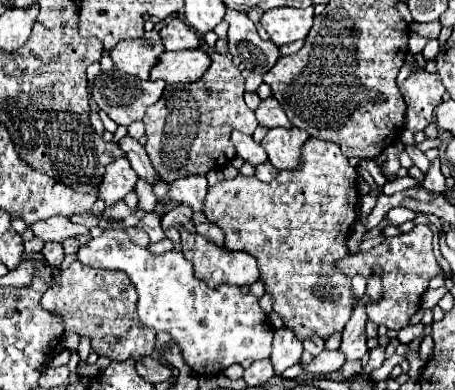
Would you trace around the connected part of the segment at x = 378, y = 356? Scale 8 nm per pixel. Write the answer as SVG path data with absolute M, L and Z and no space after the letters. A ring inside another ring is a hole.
M376 347L376 349L370 351L370 361L368 361L368 365L364 367L364 371L372 371L372 369L380 367L382 363L384 363L384 349L382 349L382 347Z

